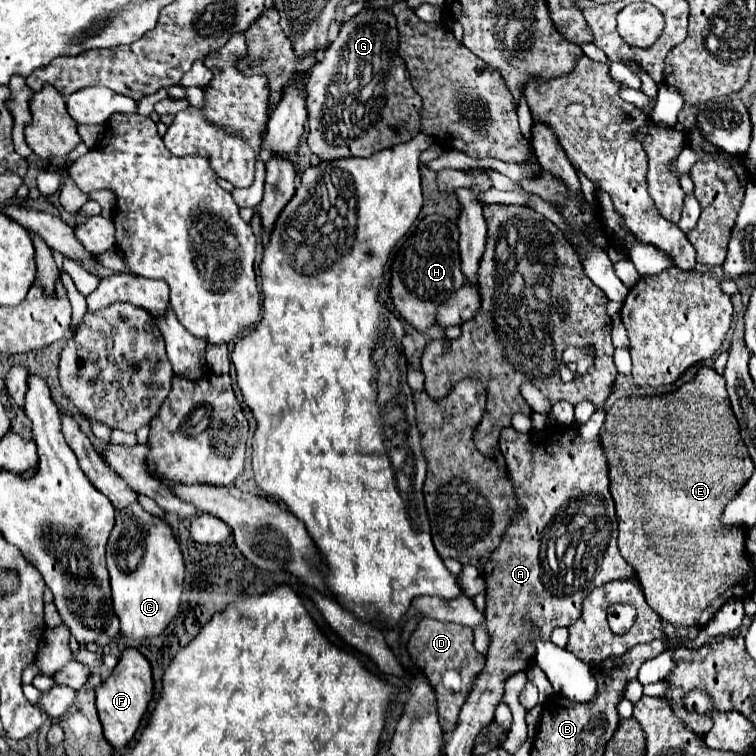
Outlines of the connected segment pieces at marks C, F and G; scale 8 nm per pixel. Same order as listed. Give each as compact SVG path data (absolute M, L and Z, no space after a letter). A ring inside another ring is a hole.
M133 503L117 513L107 543L107 569L111 573L113 609L119 617L119 635L129 639L151 639L161 635L181 607L185 565L179 541L171 527Z
M133 647L125 649L113 673L95 689L95 693L97 693L97 713L103 725L105 739L109 739L111 747L115 749L127 747L127 743L133 739L141 723L141 717L145 715L149 701L153 697L153 679L151 679L149 661Z
M363 9L361 13L357 13L355 17L347 19L341 23L341 31L337 35L337 39L327 47L325 57L315 63L315 67L309 73L309 81L305 85L305 93L307 93L307 115L309 115L309 137L307 137L307 145L311 149L311 153L315 153L321 161L335 161L335 159L345 159L345 157L371 157L377 151L389 149L391 145L399 145L409 141L413 135L419 133L419 107L421 107L421 97L415 93L415 89L411 87L411 79L407 73L407 67L403 65L403 59L397 55L399 49L399 41L397 41L399 33L395 27L395 15L387 9Z

